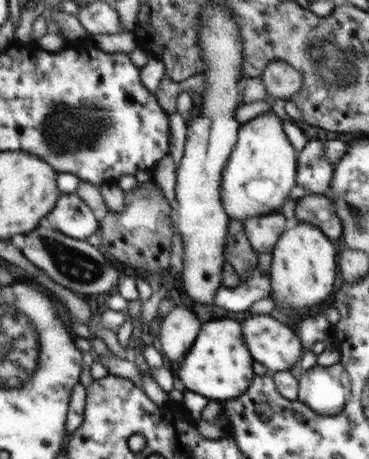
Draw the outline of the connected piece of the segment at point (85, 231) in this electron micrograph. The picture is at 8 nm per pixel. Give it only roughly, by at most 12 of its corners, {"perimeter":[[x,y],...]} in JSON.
{"perimeter":[[62,193],[44,218],[69,238],[88,239],[99,229],[76,193]]}

